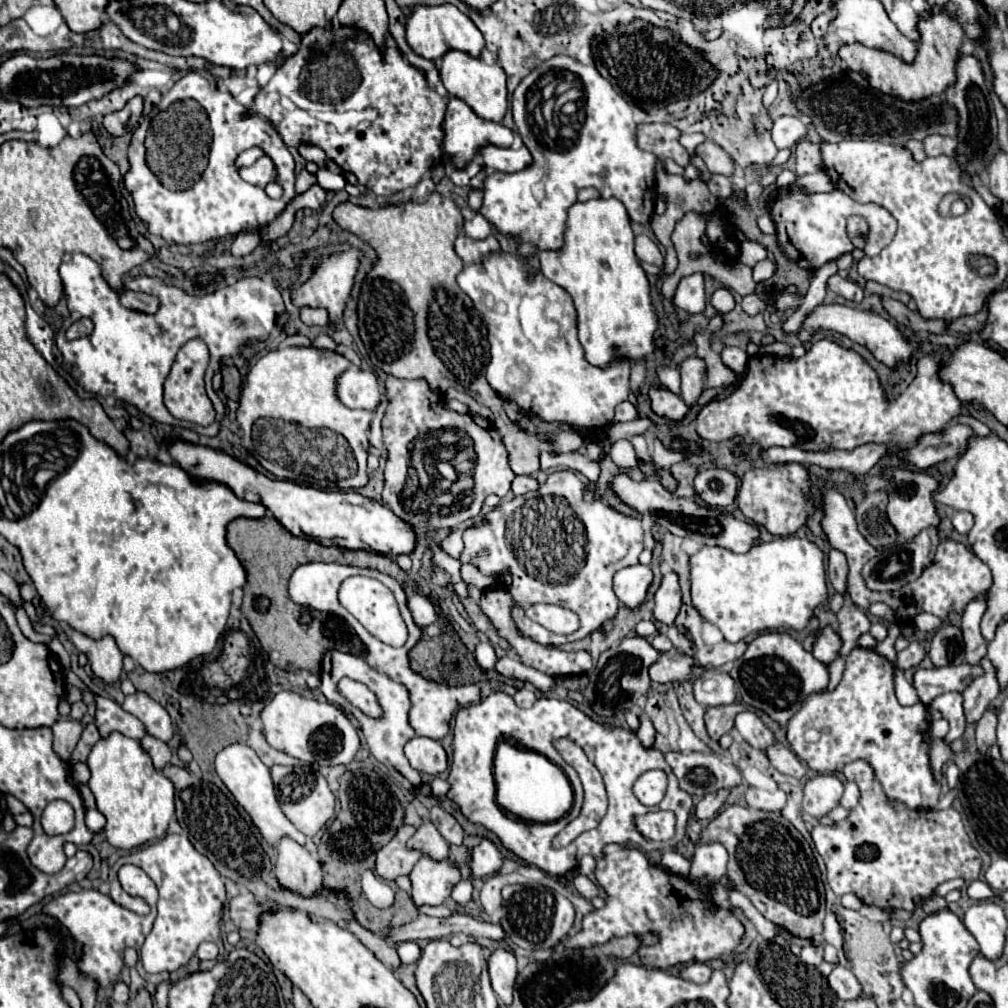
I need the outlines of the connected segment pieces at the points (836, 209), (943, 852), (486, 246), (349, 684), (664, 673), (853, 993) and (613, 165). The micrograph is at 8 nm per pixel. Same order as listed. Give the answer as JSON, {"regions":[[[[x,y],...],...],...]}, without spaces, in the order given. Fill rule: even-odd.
{"regions":[[[[791,185],[777,189],[775,201],[771,203],[771,217],[777,227],[777,241],[783,249],[783,253],[797,263],[803,269],[815,271],[821,265],[839,259],[845,253],[851,253],[855,247],[851,239],[847,237],[845,223],[851,215],[863,215],[869,221],[869,233],[873,235],[873,249],[871,255],[879,255],[881,249],[885,249],[891,243],[891,237],[895,237],[895,219],[887,209],[875,203],[857,203],[849,195],[845,195],[839,189],[833,189],[829,193],[805,193],[801,187]]],[[[851,761],[843,767],[843,775],[853,779],[859,785],[861,799],[857,807],[849,809],[847,819],[835,821],[833,825],[815,825],[811,829],[813,843],[827,865],[827,879],[831,889],[837,895],[855,893],[865,905],[875,905],[885,911],[905,909],[915,911],[927,897],[937,893],[937,887],[949,879],[961,877],[967,883],[975,881],[981,873],[983,859],[979,851],[971,845],[969,835],[965,831],[963,819],[957,809],[949,807],[943,811],[937,809],[907,809],[907,805],[899,805],[891,801],[879,781],[875,781],[875,771],[867,761]]],[[[461,231],[459,237],[457,237],[457,241],[455,241],[455,251],[457,251],[457,255],[459,255],[465,263],[481,261],[487,253],[499,251],[499,249],[501,249],[501,245],[499,245],[499,241],[497,241],[493,235],[489,235],[487,239],[477,241],[477,239],[467,237],[465,231]]],[[[345,677],[339,681],[339,691],[341,691],[355,707],[359,707],[363,713],[367,713],[369,717],[377,717],[375,695],[373,695],[365,685]]],[[[675,649],[665,651],[659,655],[655,665],[649,669],[649,677],[655,683],[669,683],[669,681],[683,681],[689,679],[693,673],[693,659],[687,655],[677,653]]],[[[837,965],[837,967],[831,971],[831,975],[829,975],[829,985],[831,985],[831,989],[837,993],[837,997],[839,997],[841,1001],[849,1001],[849,999],[859,999],[859,997],[863,997],[863,987],[859,985],[857,977],[855,977],[849,969],[845,969],[845,967],[841,967],[841,965]]],[[[555,55],[541,65],[537,65],[515,89],[513,99],[511,99],[511,111],[513,111],[513,121],[515,129],[521,135],[525,147],[533,155],[533,163],[525,167],[523,171],[517,173],[503,173],[503,171],[493,171],[485,177],[483,181],[483,205],[479,213],[493,223],[503,235],[509,235],[519,241],[519,253],[521,255],[531,255],[533,251],[539,249],[559,249],[563,245],[563,231],[565,231],[565,221],[567,221],[567,209],[575,203],[575,193],[581,187],[595,187],[601,197],[617,197],[623,201],[627,207],[627,213],[633,221],[647,225],[653,209],[655,209],[655,155],[641,151],[635,143],[635,119],[629,103],[611,87],[607,79],[603,79],[593,65],[583,65],[577,59],[569,55]],[[561,75],[567,75],[567,85],[579,85],[583,93],[583,119],[577,119],[575,123],[571,121],[569,127],[573,133],[569,137],[559,135],[549,135],[547,121],[543,119],[541,105],[543,105],[543,89],[547,83],[553,83]]]]}

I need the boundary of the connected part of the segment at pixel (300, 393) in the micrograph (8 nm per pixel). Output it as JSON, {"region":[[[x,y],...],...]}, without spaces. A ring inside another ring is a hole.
{"region":[[[285,347],[263,355],[245,375],[236,412],[239,427],[243,429],[242,445],[277,479],[291,481],[294,473],[299,473],[293,483],[329,487],[325,481],[329,479],[327,475],[357,471],[353,477],[333,479],[331,487],[359,489],[367,485],[367,431],[371,415],[363,409],[345,407],[335,397],[335,381],[325,377],[325,373],[343,373],[347,365],[349,361],[335,351],[321,351],[317,347]],[[260,455],[265,455],[265,459]],[[289,467],[297,471],[291,471]],[[303,471],[307,479],[305,483],[301,475]]]}

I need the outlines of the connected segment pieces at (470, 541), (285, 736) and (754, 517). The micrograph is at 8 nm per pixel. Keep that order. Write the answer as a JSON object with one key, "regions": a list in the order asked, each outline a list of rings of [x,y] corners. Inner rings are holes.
{"regions":[[[[555,471],[535,493],[513,497],[483,515],[481,521],[463,529],[465,549],[461,563],[471,563],[481,573],[511,575],[511,597],[515,603],[511,617],[515,617],[515,625],[525,637],[541,645],[579,641],[619,611],[619,599],[613,593],[611,579],[617,563],[629,553],[633,527],[639,525],[635,517],[613,507],[603,507],[605,501],[601,497],[585,501],[585,489],[587,483],[579,473]],[[535,603],[557,603],[573,609],[581,619],[579,631],[573,635],[555,635],[539,623],[529,621],[525,609]]],[[[279,691],[261,711],[263,735],[267,743],[291,757],[317,765],[351,763],[359,749],[359,735],[339,707],[329,701],[317,701],[293,691]]],[[[799,463],[749,469],[749,471],[745,471],[745,475],[741,479],[741,487],[739,487],[739,495],[737,495],[739,509],[753,523],[763,525],[769,533],[773,533],[777,537],[787,537],[787,535],[793,535],[799,527],[803,527],[811,513],[811,505],[805,499],[807,487],[809,487],[807,471]]]]}

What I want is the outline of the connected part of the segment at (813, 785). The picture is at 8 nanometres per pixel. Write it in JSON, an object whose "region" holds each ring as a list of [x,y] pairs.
{"region":[[[833,773],[815,775],[803,787],[803,811],[811,817],[827,815],[839,803],[841,793],[843,783]]]}

